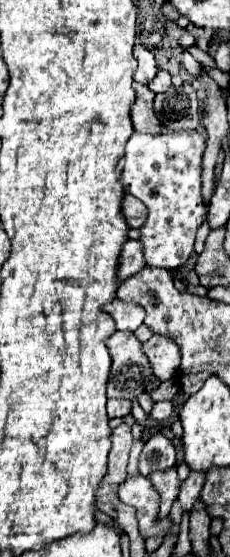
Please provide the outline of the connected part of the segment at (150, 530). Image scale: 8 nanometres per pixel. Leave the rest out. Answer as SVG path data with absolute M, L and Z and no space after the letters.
M130 475L118 489L120 499L126 505L136 507L138 511L138 523L140 523L140 533L142 537L152 537L160 531L168 533L170 531L170 519L158 521L158 493L152 487L150 479L144 475Z

